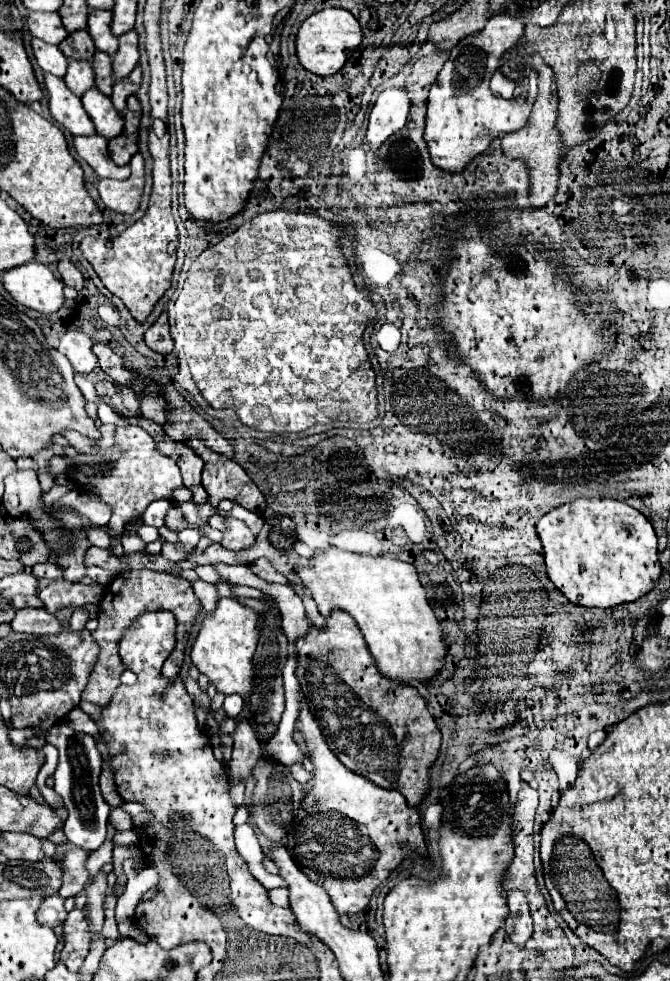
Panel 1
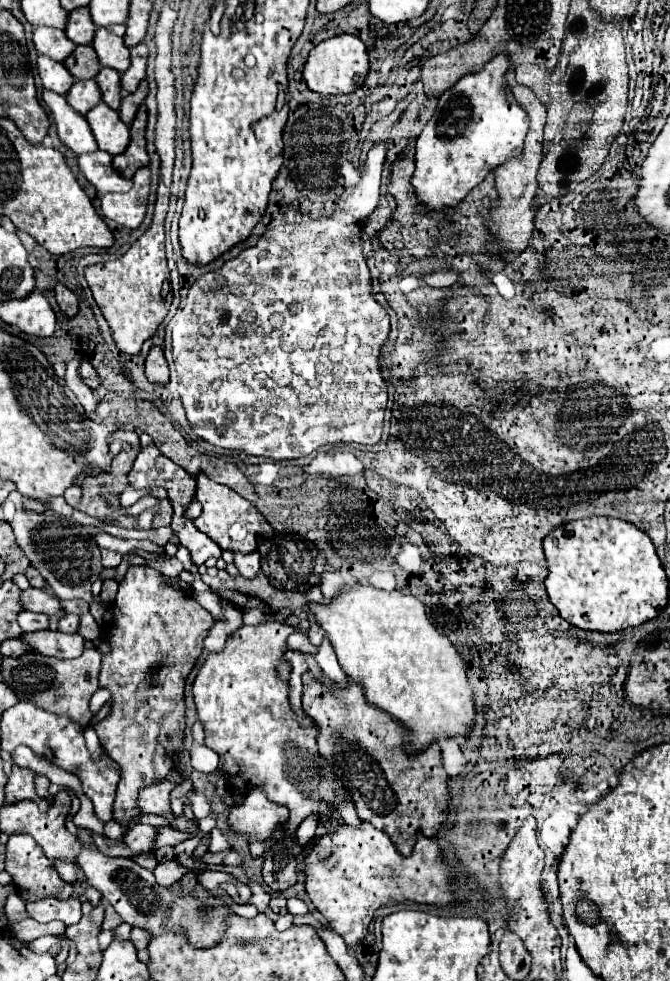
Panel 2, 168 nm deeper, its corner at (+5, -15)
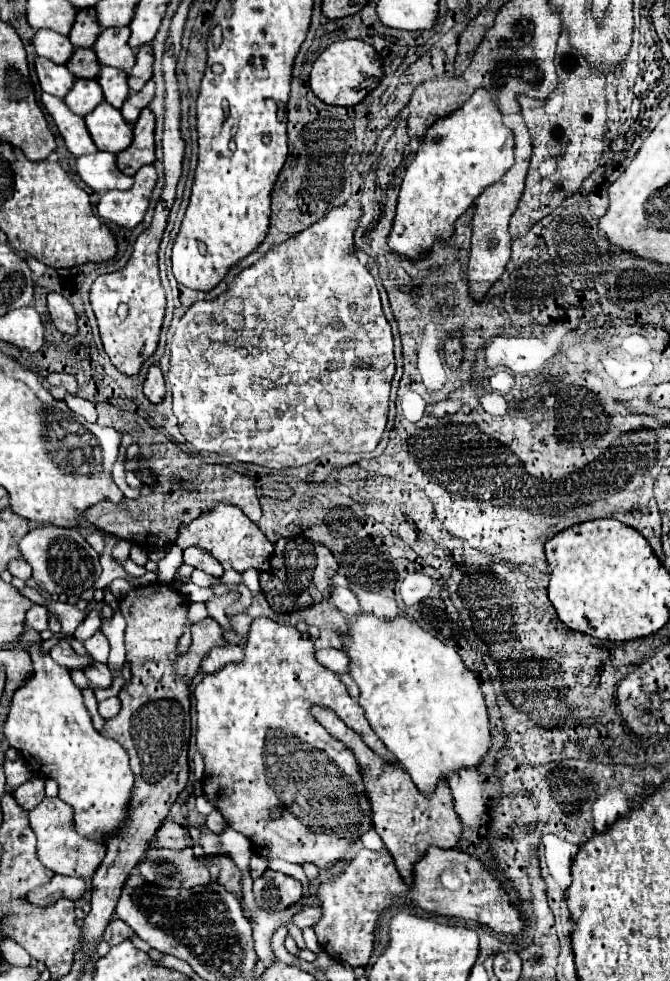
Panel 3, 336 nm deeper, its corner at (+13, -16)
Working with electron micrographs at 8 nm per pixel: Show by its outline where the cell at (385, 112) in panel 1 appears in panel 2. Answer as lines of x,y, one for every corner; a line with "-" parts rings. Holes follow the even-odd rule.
378,143
368,151
366,165
360,169
362,173
360,183
354,187
346,187
346,191
340,195
338,209
332,217
322,217
322,219
300,223
300,225
280,225
276,229
268,229
266,235
260,237
256,247
242,251
236,259
224,263
222,269
202,275
190,287
186,305
176,311
174,319
166,327
166,345
170,349
172,363
178,375
178,393
184,403
188,423
192,431
206,443
222,447
222,449
230,449
230,451
244,451
256,457
268,457
272,461
288,461
288,459
306,457
318,447
330,445
330,443
376,445
380,441
382,425
384,425
384,411
386,411
386,401
388,401
388,387
382,377
378,357
382,353
382,345
388,341
390,317
386,309
372,295
372,277
366,265
366,257
362,253
360,229
366,223
368,215
378,205
378,189
380,189
380,173
382,173
384,157
386,157
386,143

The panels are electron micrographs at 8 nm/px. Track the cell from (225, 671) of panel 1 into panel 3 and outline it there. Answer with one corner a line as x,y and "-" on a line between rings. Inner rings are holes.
258,618
252,622
250,626
250,632
248,632
248,644
244,646
244,660
242,664
234,662
234,664
226,664
224,668
220,668
218,672
214,674
204,674
202,682
196,684
194,688
194,698
196,698
196,716
198,716
198,732
196,732
196,744
198,744
198,750
200,754
204,756
204,794
208,796
210,804
214,804
222,816
232,824
234,830
242,832
250,842
252,842
252,848
256,854
264,856
264,858
282,858
286,862
296,862
296,864
304,864
304,862
312,862
316,864
318,868
328,868
332,862
336,860
344,860
344,850
348,848
348,844
356,838
360,838
362,832
366,832
370,826
372,826
372,818
370,818
370,808
364,808
360,806
360,798
364,796
364,782
358,774
358,764
356,764
356,758
350,754
350,750
338,742
336,738
332,738
328,734
328,730
324,726
320,726
320,722
310,714
310,706
314,704
320,704
320,706
326,706
330,708
332,712
336,712
336,716
346,724
350,726
352,730
356,730
362,740
366,744
370,744
370,748
374,752
388,752
384,748
384,744
378,740
378,736
372,732
370,724
366,728
366,718
364,718
364,712
362,708
350,700
348,692
346,692
346,686
338,680
338,676
324,668
322,664
316,662
314,658
314,644
310,640
304,640
302,634
294,628
294,626
286,626
286,624
278,624
276,620
270,620
270,618
-
274,806
280,806
282,808
282,816
276,820
276,822
270,822
268,820
268,810
274,808

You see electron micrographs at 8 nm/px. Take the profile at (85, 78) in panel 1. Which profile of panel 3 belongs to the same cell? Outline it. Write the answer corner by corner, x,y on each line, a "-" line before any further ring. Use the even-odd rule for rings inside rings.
80,78
74,82
74,86
70,88
70,92
64,98
66,106
78,116
86,116
102,100
104,100
104,96
102,96
100,84
96,80
80,80

